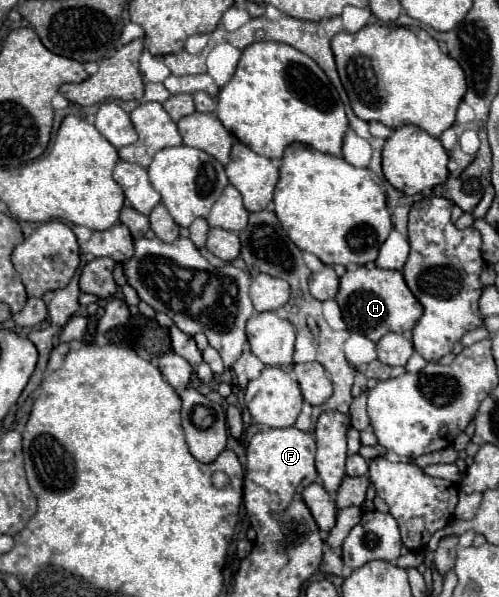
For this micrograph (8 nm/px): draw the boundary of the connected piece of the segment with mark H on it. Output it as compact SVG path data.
M348 267L348 271L340 279L340 291L336 295L336 303L342 309L344 323L348 331L360 333L370 341L380 341L390 331L404 333L412 331L416 321L422 317L424 309L408 289L404 275L400 271L388 271L380 267Z

